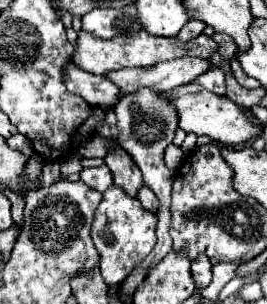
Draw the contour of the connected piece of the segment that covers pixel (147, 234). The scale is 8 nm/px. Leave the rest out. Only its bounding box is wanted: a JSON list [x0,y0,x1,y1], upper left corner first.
[91,188,157,286]

